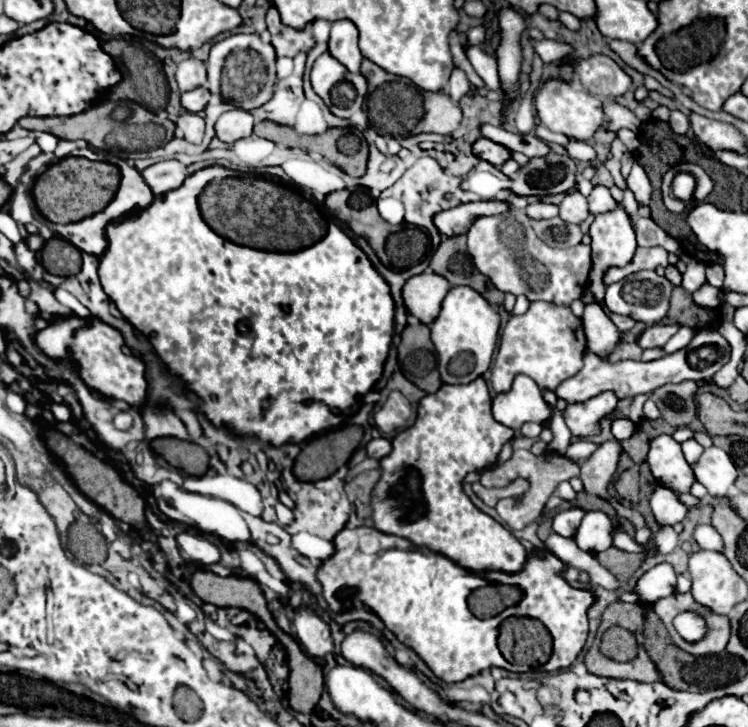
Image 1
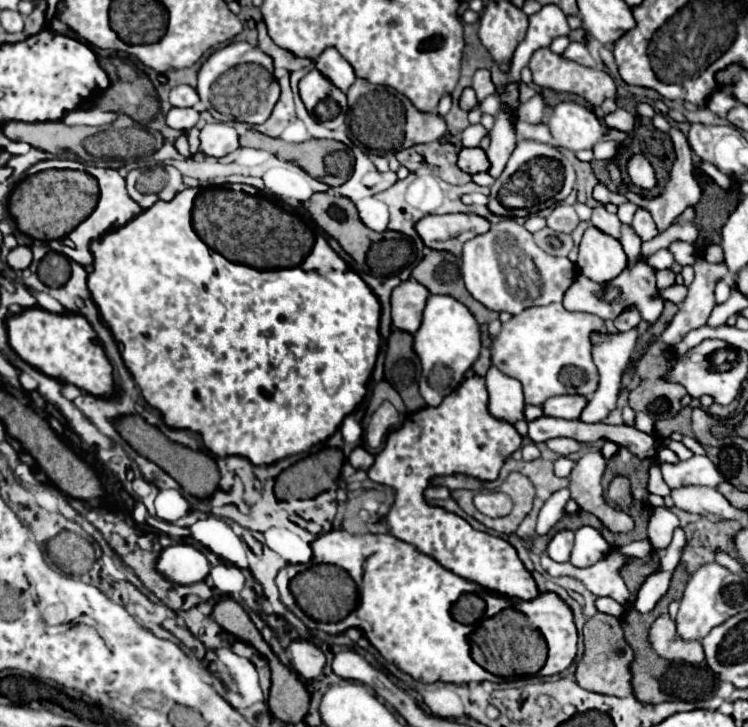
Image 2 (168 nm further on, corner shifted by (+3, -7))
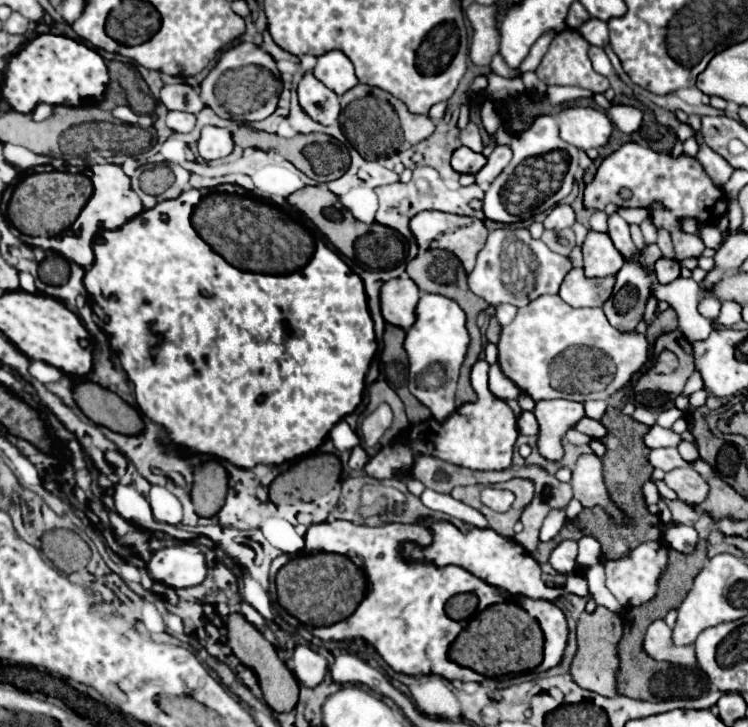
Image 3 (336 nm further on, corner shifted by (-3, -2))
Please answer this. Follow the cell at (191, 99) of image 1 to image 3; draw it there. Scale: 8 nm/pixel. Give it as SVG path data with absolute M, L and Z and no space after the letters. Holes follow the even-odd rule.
M169 111L167 113L167 127L177 133L189 133L195 127L195 115L183 111Z

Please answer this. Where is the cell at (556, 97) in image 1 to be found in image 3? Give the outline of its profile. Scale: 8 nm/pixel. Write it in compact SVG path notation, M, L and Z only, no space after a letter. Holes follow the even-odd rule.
M567 107L559 113L559 131L563 141L579 147L603 147L613 131L613 123L603 111L591 107Z

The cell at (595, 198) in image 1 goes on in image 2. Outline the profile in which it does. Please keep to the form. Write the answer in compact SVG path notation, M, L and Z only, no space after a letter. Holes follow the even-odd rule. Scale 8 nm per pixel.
M601 204L597 208L593 208L593 218L591 218L591 224L595 228L599 228L601 232L613 236L613 238L621 238L621 222L617 218L617 214L609 214Z

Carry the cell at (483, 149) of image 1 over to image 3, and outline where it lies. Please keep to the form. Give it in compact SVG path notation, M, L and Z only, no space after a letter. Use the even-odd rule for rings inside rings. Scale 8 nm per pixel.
M459 147L451 159L451 165L457 173L477 173L485 163L487 157L483 153L475 153L467 147Z

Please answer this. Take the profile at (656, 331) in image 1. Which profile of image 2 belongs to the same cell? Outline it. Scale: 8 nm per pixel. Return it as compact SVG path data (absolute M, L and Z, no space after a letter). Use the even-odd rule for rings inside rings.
M703 258L693 268L695 268L695 280L689 286L689 294L679 304L679 312L675 314L671 324L661 334L661 340L667 342L669 346L681 342L689 330L707 324L707 318L715 306L713 290L717 282L729 274L729 270L725 270L725 262L711 264Z

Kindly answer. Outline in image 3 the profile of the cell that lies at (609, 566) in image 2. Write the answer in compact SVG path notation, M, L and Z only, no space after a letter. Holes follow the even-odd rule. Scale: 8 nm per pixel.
M659 541L641 543L629 555L619 559L607 559L605 563L605 577L607 577L607 589L615 595L615 599L623 607L635 607L647 603L651 597L655 597L657 591L657 579L659 573L663 573L667 565L667 549Z

